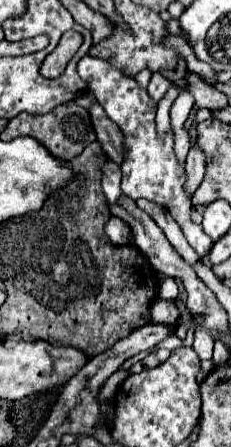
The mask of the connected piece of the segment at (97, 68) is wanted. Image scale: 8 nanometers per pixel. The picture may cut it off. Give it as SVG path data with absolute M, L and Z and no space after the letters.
M84 55L78 61L76 67L78 75L86 81L88 91L96 97L96 101L104 107L106 115L120 127L124 135L124 159L122 159L122 193L130 199L150 199L156 205L164 207L174 221L180 225L186 241L192 245L192 249L204 257L208 255L212 247L212 239L202 231L200 225L196 225L190 219L192 203L190 195L184 189L186 183L186 171L184 163L178 163L174 155L174 141L168 133L166 137L158 137L154 115L156 115L156 101L148 95L146 87L140 87L134 77L126 77L124 73L118 73L108 61L94 59L90 55Z

